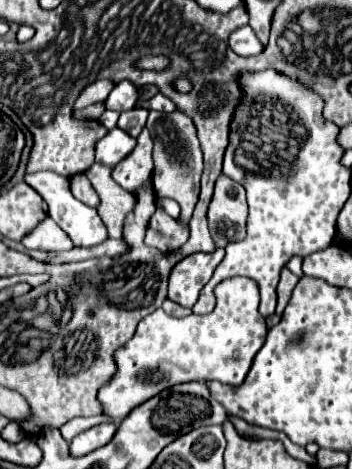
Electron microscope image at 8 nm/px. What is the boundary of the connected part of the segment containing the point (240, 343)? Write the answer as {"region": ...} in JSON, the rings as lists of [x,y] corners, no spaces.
{"region":[[[250,277],[224,279],[214,289],[216,307],[208,315],[188,315],[182,319],[166,315],[162,309],[146,315],[134,337],[116,351],[118,379],[100,389],[104,415],[122,421],[134,407],[160,391],[186,381],[222,381],[240,385],[252,365],[254,355],[266,341],[266,319],[258,311],[260,289]]]}

